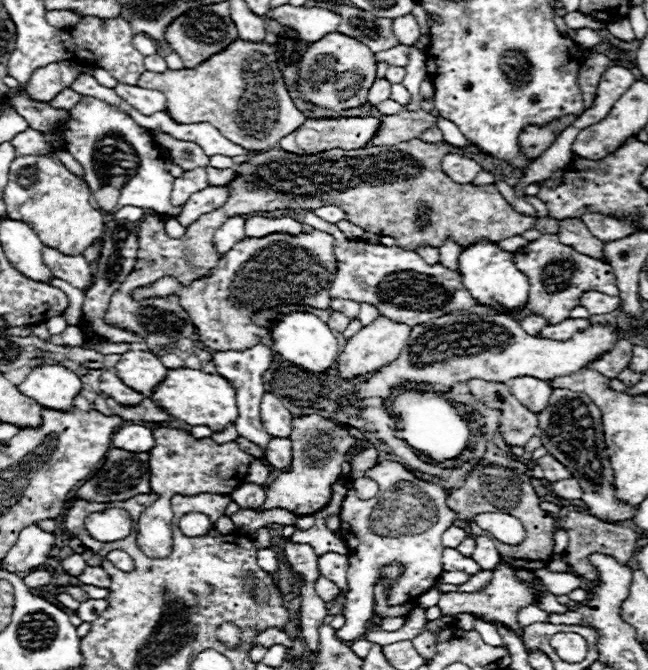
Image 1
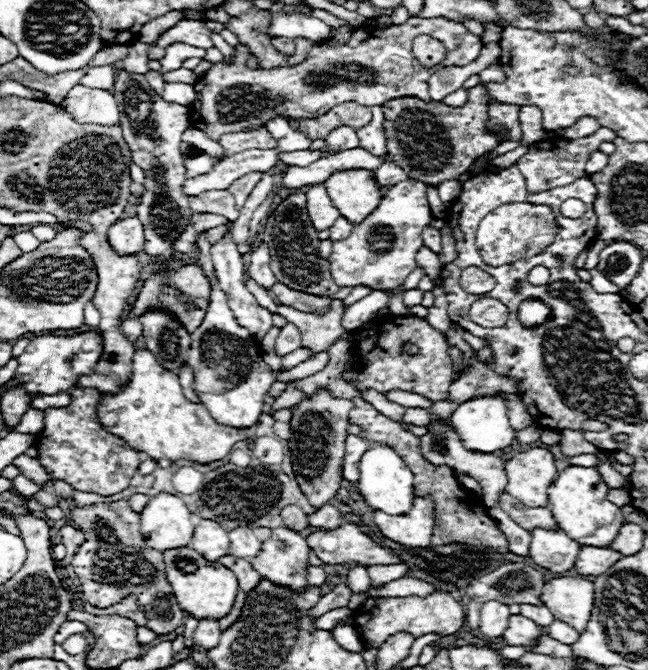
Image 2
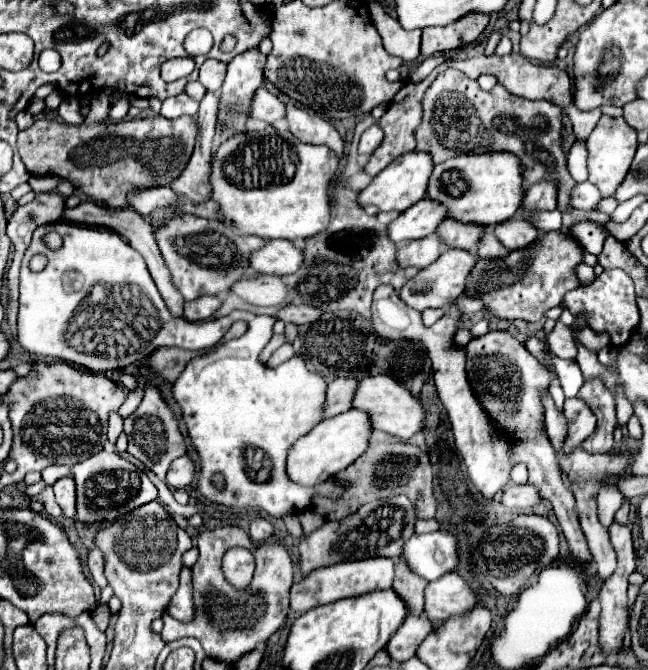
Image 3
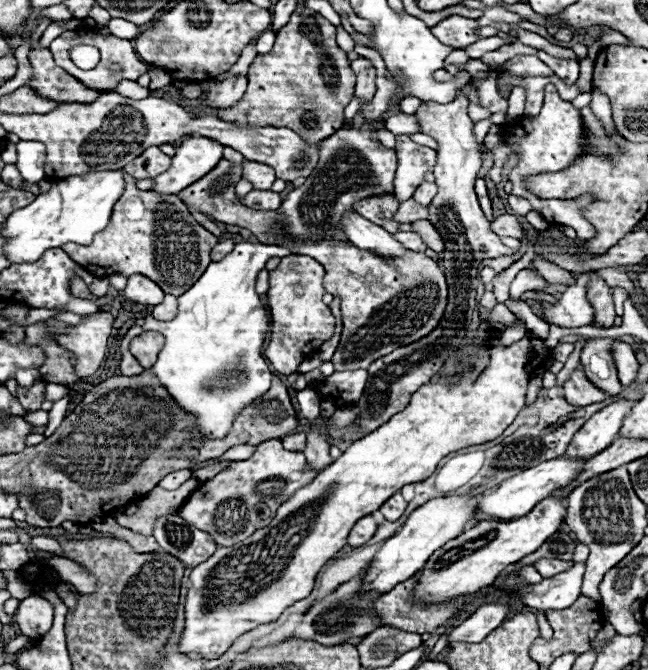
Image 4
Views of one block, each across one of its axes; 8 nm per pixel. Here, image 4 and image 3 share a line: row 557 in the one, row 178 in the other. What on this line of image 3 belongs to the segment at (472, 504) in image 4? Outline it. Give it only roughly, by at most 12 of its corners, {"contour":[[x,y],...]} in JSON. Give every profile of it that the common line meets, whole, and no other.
{"contour":[[408,152],[360,192],[362,206],[404,212],[428,196],[432,156]]}

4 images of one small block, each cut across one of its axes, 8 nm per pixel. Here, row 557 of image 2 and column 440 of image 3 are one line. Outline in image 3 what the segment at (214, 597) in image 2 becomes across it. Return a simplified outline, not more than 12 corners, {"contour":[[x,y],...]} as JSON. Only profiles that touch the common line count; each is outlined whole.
{"contour":[[510,152],[438,164],[430,198],[462,222],[496,226],[526,196]]}

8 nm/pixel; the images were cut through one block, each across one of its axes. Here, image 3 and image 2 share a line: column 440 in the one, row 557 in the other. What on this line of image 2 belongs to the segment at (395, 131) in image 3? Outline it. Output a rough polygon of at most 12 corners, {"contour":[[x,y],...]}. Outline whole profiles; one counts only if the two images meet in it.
{"contour":[[62,526],[60,536],[70,558],[84,540],[74,526]]}

